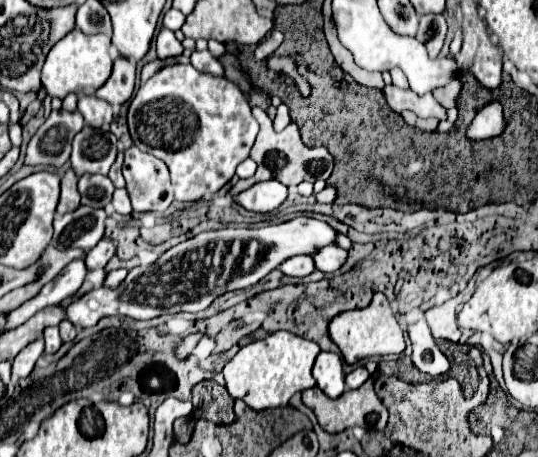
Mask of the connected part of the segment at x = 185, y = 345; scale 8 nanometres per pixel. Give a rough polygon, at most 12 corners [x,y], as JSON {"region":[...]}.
{"region":[[200,335],[182,339],[176,347],[178,357],[190,355],[200,339]]}

